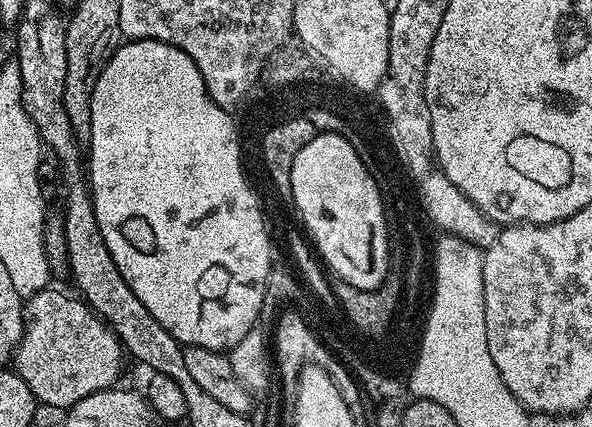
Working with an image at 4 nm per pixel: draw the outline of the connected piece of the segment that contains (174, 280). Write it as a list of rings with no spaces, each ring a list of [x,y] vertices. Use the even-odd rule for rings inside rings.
[[[133,39],[117,48],[105,65],[101,77],[97,77],[91,98],[89,186],[97,225],[101,229],[101,237],[105,237],[105,249],[109,249],[113,265],[117,265],[121,277],[125,277],[125,285],[129,285],[133,293],[137,293],[137,301],[141,301],[141,305],[145,305],[145,309],[149,309],[149,313],[153,313],[153,317],[157,317],[157,321],[161,321],[161,325],[165,325],[165,329],[169,329],[169,333],[179,343],[224,353],[230,352],[237,341],[245,337],[245,333],[256,330],[273,256],[271,239],[267,236],[267,223],[259,219],[265,215],[261,199],[254,190],[248,190],[248,186],[240,178],[238,158],[233,153],[231,136],[235,124],[234,118],[211,100],[205,89],[205,81],[191,58],[181,53],[181,49],[152,39]]]

